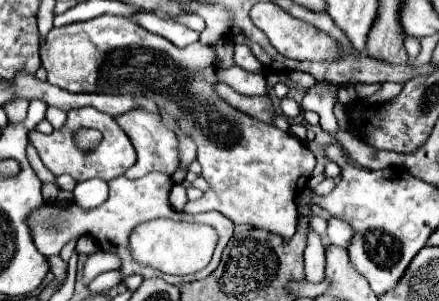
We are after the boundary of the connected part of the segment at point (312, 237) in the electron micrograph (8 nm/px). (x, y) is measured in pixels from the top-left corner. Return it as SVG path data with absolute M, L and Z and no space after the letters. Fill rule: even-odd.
M308 229L308 245L304 251L305 279L310 283L318 283L324 278L325 251L320 243L320 235L314 229Z

